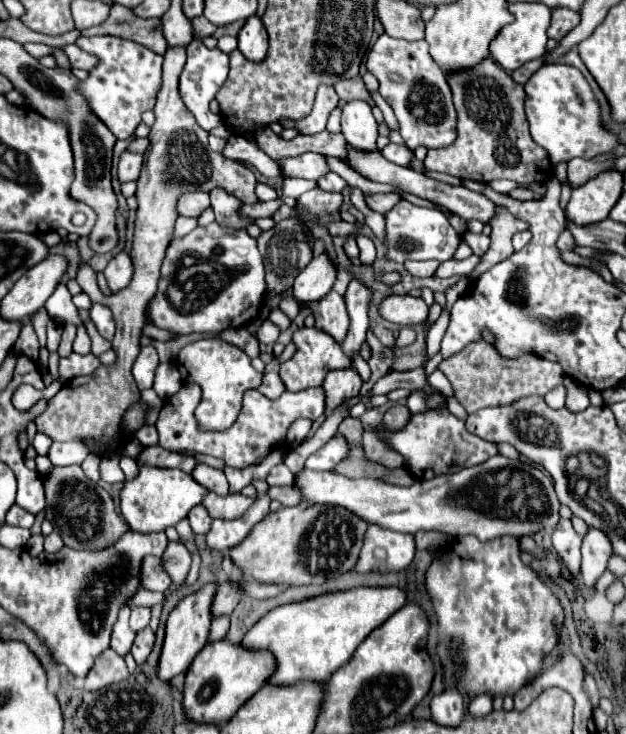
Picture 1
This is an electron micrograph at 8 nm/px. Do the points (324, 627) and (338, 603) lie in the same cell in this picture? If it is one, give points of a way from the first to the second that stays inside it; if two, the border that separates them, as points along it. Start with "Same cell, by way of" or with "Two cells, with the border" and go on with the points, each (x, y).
Same cell, by way of (331, 615)

